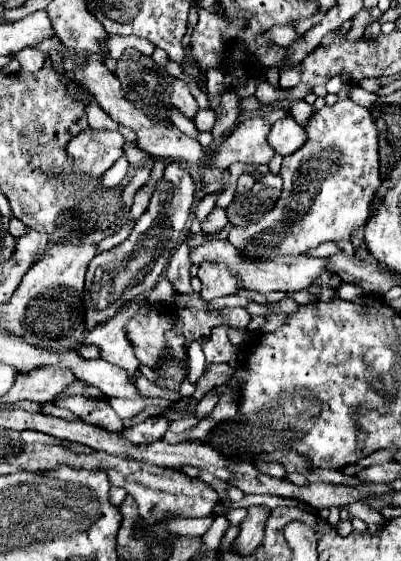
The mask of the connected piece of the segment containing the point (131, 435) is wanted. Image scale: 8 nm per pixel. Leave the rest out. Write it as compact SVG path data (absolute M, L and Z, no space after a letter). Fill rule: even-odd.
M151 416L145 422L119 432L119 436L131 440L133 444L149 444L149 442L161 440L161 436L167 432L167 428L169 428L169 422L163 416Z

